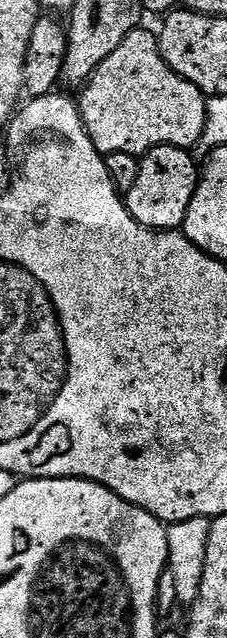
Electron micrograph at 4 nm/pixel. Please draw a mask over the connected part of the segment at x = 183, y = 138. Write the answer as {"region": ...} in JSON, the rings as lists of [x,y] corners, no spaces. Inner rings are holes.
{"region":[[[141,26],[131,32],[126,38],[126,42],[122,42],[122,46],[118,46],[118,50],[114,50],[114,54],[110,54],[110,58],[106,58],[106,62],[102,62],[102,66],[98,66],[96,73],[88,79],[88,83],[82,89],[82,95],[79,97],[78,103],[80,106],[80,115],[84,118],[84,125],[88,127],[90,138],[94,142],[94,146],[99,152],[111,154],[114,152],[125,152],[131,156],[140,158],[144,153],[150,151],[152,148],[157,148],[163,144],[173,144],[179,148],[186,148],[189,150],[195,149],[195,144],[198,145],[204,139],[204,130],[208,126],[208,100],[206,99],[200,87],[194,82],[190,82],[186,78],[182,78],[169,66],[164,60],[164,56],[160,52],[160,41],[155,31],[147,32],[147,27]]]}

